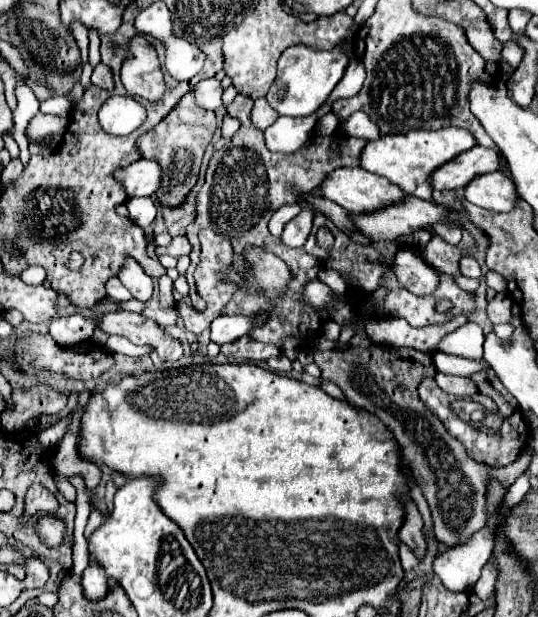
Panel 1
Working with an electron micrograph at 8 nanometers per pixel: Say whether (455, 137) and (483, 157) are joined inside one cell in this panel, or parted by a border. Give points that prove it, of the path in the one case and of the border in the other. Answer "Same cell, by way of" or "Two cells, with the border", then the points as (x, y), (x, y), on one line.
Two cells, with the border (446, 165), (453, 158), (459, 157), (459, 154), (467, 153), (467, 150), (472, 150), (473, 146), (478, 145)

